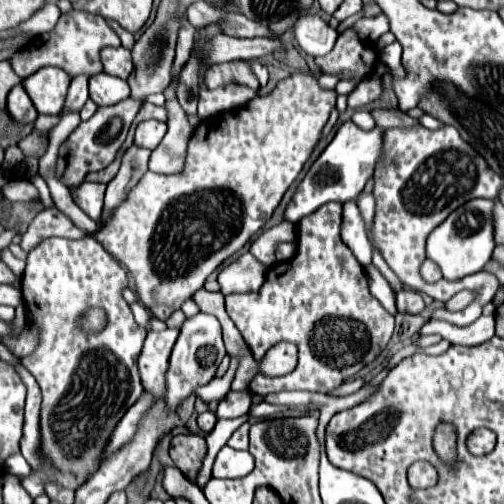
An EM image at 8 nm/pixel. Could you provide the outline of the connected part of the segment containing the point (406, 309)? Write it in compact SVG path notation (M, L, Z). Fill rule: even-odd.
M404 288L402 292L396 294L396 304L398 304L398 312L404 314L420 314L424 310L422 296L410 288Z

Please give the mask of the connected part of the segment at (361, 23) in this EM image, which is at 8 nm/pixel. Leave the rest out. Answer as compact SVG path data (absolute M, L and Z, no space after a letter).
M384 14L376 16L376 18L360 18L350 28L355 30L359 38L364 42L375 42L382 34L390 30L389 22Z

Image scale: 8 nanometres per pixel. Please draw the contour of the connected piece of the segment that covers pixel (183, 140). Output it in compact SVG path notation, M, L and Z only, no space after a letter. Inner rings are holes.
M176 96L166 100L168 132L150 156L150 170L156 174L176 174L184 168L186 146L192 136L192 126L186 124L184 110L180 106L170 106L170 100L176 100Z

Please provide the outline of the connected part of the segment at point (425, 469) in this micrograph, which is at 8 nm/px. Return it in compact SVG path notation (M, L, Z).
M418 461L408 468L410 486L434 486L436 478L436 468L428 462Z

